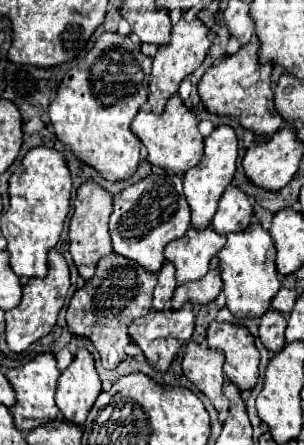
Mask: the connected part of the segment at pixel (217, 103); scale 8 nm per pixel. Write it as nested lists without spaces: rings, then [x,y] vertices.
[[[253,41],[251,45],[243,45],[235,55],[223,57],[219,63],[215,63],[207,73],[201,77],[197,89],[199,97],[203,101],[203,107],[209,113],[215,115],[227,115],[239,121],[239,125],[255,135],[269,137],[275,131],[283,127],[283,121],[275,117],[275,111],[271,109],[273,101],[273,87],[271,87],[271,69],[267,65],[259,65],[255,61],[255,53],[259,49],[259,43]]]

